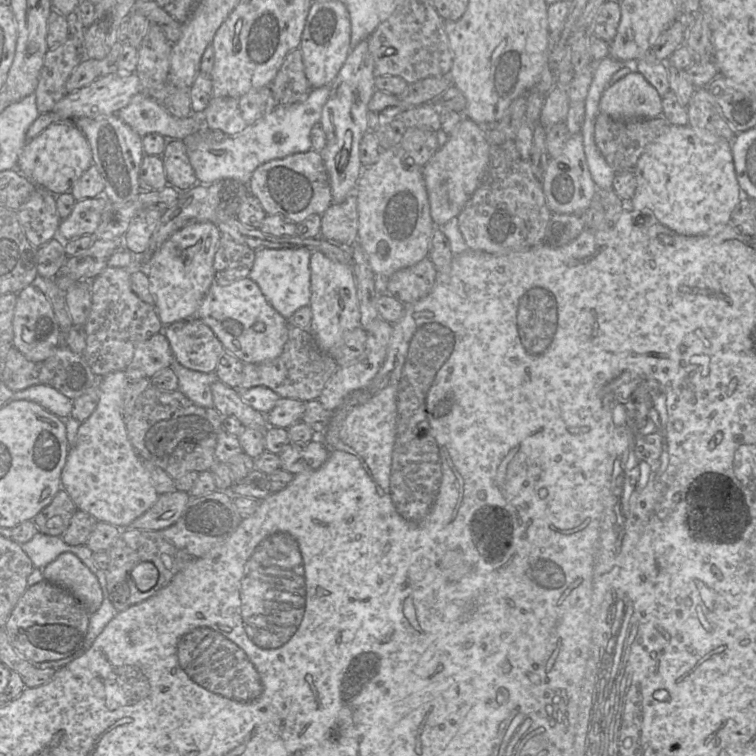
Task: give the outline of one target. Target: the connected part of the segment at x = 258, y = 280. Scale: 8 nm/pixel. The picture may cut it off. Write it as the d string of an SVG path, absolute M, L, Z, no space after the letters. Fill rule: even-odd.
M259 249L255 251L253 267L248 275L260 288L269 304L285 319L289 319L298 309L309 306L310 257L311 251L299 249Z

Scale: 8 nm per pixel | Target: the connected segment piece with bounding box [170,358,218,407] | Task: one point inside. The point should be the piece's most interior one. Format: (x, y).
(196, 386)

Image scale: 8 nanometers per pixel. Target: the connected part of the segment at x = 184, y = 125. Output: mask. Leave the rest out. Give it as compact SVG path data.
M138 94L117 115L141 137L151 133L158 133L163 137L177 140L199 132L205 127L203 113L194 113L187 118L178 118L158 101L147 94Z

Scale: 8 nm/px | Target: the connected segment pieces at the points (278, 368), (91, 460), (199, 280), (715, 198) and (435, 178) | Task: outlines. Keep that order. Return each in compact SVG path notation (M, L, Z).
M289 324L288 339L282 353L275 359L261 363L244 363L243 379L237 390L246 390L255 386L265 386L281 398L298 399L303 402L316 400L324 387L335 374L338 364L323 351L310 330L304 330Z
M116 371L98 379L99 402L88 419L80 424L75 444L69 448L66 463L61 471L61 485L78 510L92 515L97 521L112 524L119 529L129 525L158 499L158 493L152 485L148 471L143 465L129 441L126 420L123 416L123 396L129 383L124 371Z
M194 222L174 232L153 254L148 279L155 310L162 325L195 318L200 304L214 282L214 256L222 237L217 225Z
M670 126L669 129L655 139L640 157L634 175L637 187L629 208L641 212L642 223L648 225L661 223L684 236L698 236L721 226L730 225L731 213L743 196L735 176L731 152L732 142L687 126Z
M463 117L454 128L448 141L438 148L429 162L422 168L430 215L437 226L443 226L457 217L485 178L490 164L490 145L484 126Z

